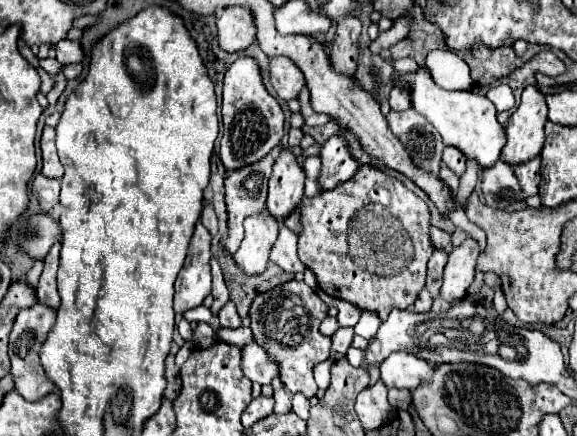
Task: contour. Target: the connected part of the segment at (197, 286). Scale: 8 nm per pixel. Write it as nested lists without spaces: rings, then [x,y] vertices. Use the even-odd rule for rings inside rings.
[[[196,222],[186,264],[180,272],[180,282],[176,284],[174,312],[184,314],[186,310],[200,306],[210,294],[210,284],[210,232],[202,226],[202,222]]]

